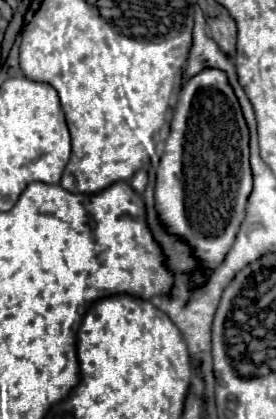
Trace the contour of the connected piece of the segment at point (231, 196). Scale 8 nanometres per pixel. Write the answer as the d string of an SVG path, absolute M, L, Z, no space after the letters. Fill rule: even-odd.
M203 70L179 90L177 106L171 118L171 132L161 154L159 168L161 170L157 170L155 200L161 220L173 234L183 236L195 248L195 254L203 260L205 268L217 268L229 252L237 228L245 218L245 202L253 186L249 168L249 130L233 88L227 84L225 72Z

